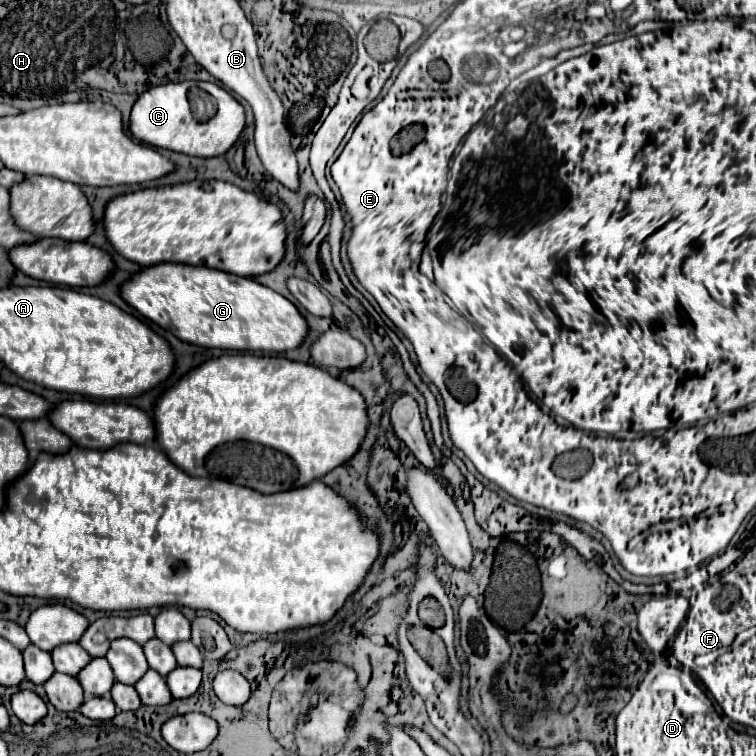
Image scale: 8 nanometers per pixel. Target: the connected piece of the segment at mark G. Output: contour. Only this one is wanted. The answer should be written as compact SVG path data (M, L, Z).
M161 263L133 275L121 289L123 299L143 317L171 331L181 341L207 349L283 353L299 347L309 325L301 311L281 293L227 271Z

